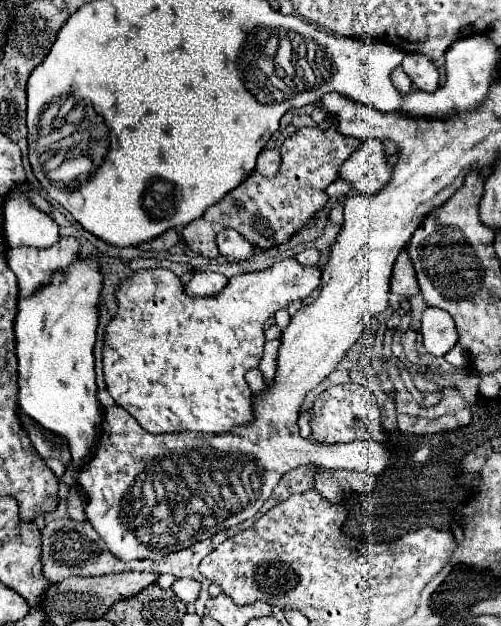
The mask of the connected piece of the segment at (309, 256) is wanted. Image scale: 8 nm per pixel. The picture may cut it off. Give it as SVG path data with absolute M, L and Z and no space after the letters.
M308 248L308 250L300 252L300 254L296 254L294 258L296 258L298 264L304 264L304 266L316 266L316 264L318 264L318 258L320 258L320 252L318 252L316 248Z

